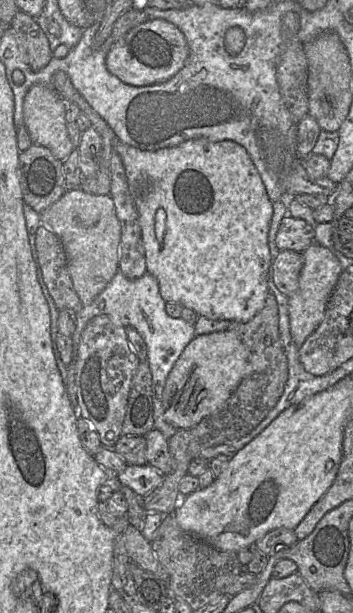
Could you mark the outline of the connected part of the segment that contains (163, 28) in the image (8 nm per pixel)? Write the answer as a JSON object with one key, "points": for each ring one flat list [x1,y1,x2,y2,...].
{"points":[[148,19,111,46,106,56,106,68,123,83,143,87,173,77,184,66,188,55,186,38,174,24,164,19]]}

